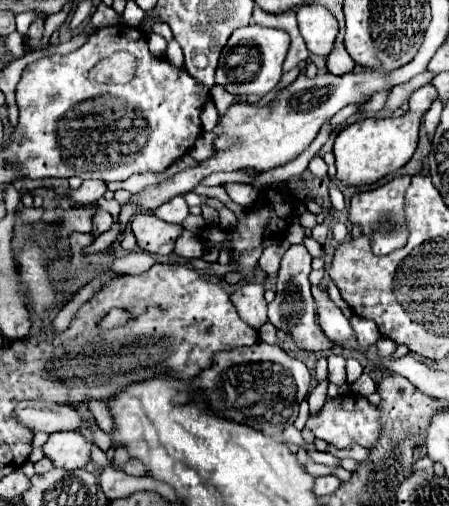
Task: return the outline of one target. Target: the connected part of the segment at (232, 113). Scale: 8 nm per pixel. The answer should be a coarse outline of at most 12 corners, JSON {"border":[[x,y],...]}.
{"border":[[384,68],[300,74],[276,106],[234,104],[214,158],[134,194],[152,210],[212,172],[282,166],[348,104],[390,90]]}

